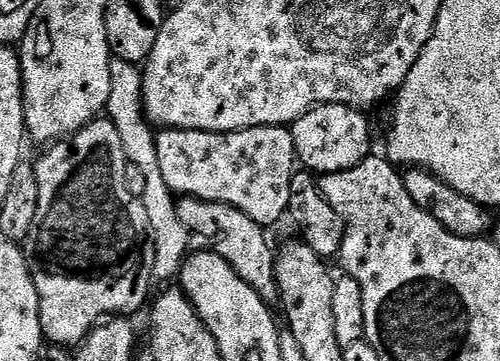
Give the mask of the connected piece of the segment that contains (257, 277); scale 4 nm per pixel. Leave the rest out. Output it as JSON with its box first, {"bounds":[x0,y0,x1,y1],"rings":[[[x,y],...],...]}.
{"bounds":[176,196,277,302],"rings":[[[185,196],[176,201],[178,216],[188,231],[205,240],[207,247],[216,252],[223,260],[230,262],[234,270],[252,287],[262,299],[269,302],[277,299],[276,291],[276,258],[272,244],[268,241],[265,225],[254,222],[242,210],[226,206],[220,202],[206,202],[193,196]]]}

